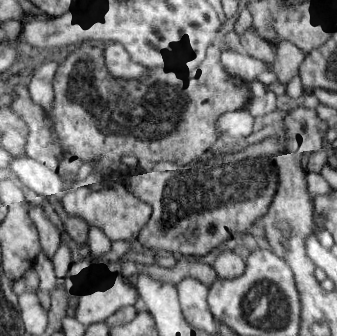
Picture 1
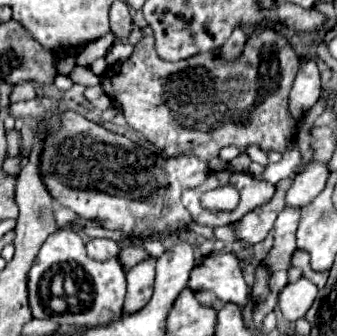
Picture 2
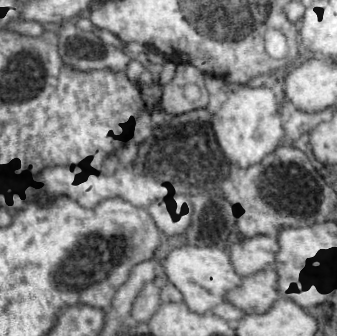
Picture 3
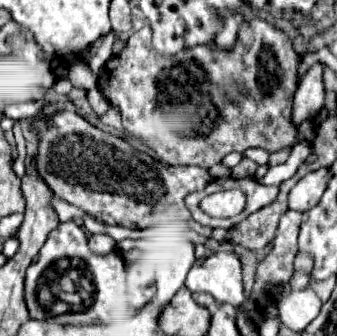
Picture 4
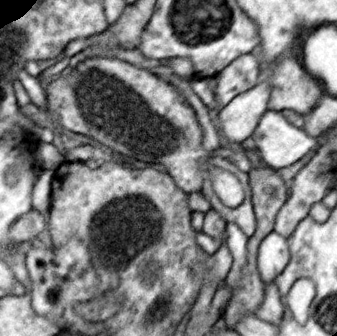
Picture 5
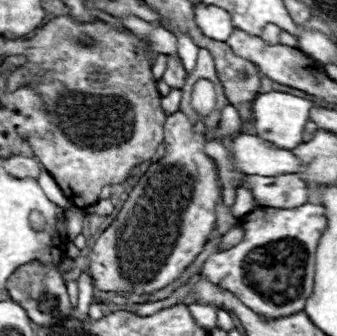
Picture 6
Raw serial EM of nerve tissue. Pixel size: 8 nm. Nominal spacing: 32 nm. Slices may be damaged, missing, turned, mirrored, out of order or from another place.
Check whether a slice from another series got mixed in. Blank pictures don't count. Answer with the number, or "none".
3

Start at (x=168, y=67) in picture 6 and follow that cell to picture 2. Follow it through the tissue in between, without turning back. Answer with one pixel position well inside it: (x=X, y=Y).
(x=241, y=164)

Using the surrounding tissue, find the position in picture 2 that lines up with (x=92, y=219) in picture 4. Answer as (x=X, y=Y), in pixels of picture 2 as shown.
(x=89, y=224)

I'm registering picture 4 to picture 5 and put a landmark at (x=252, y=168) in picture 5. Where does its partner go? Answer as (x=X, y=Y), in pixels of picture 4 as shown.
(x=224, y=236)

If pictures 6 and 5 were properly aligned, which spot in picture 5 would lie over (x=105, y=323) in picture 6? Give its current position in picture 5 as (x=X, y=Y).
(x=34, y=53)

